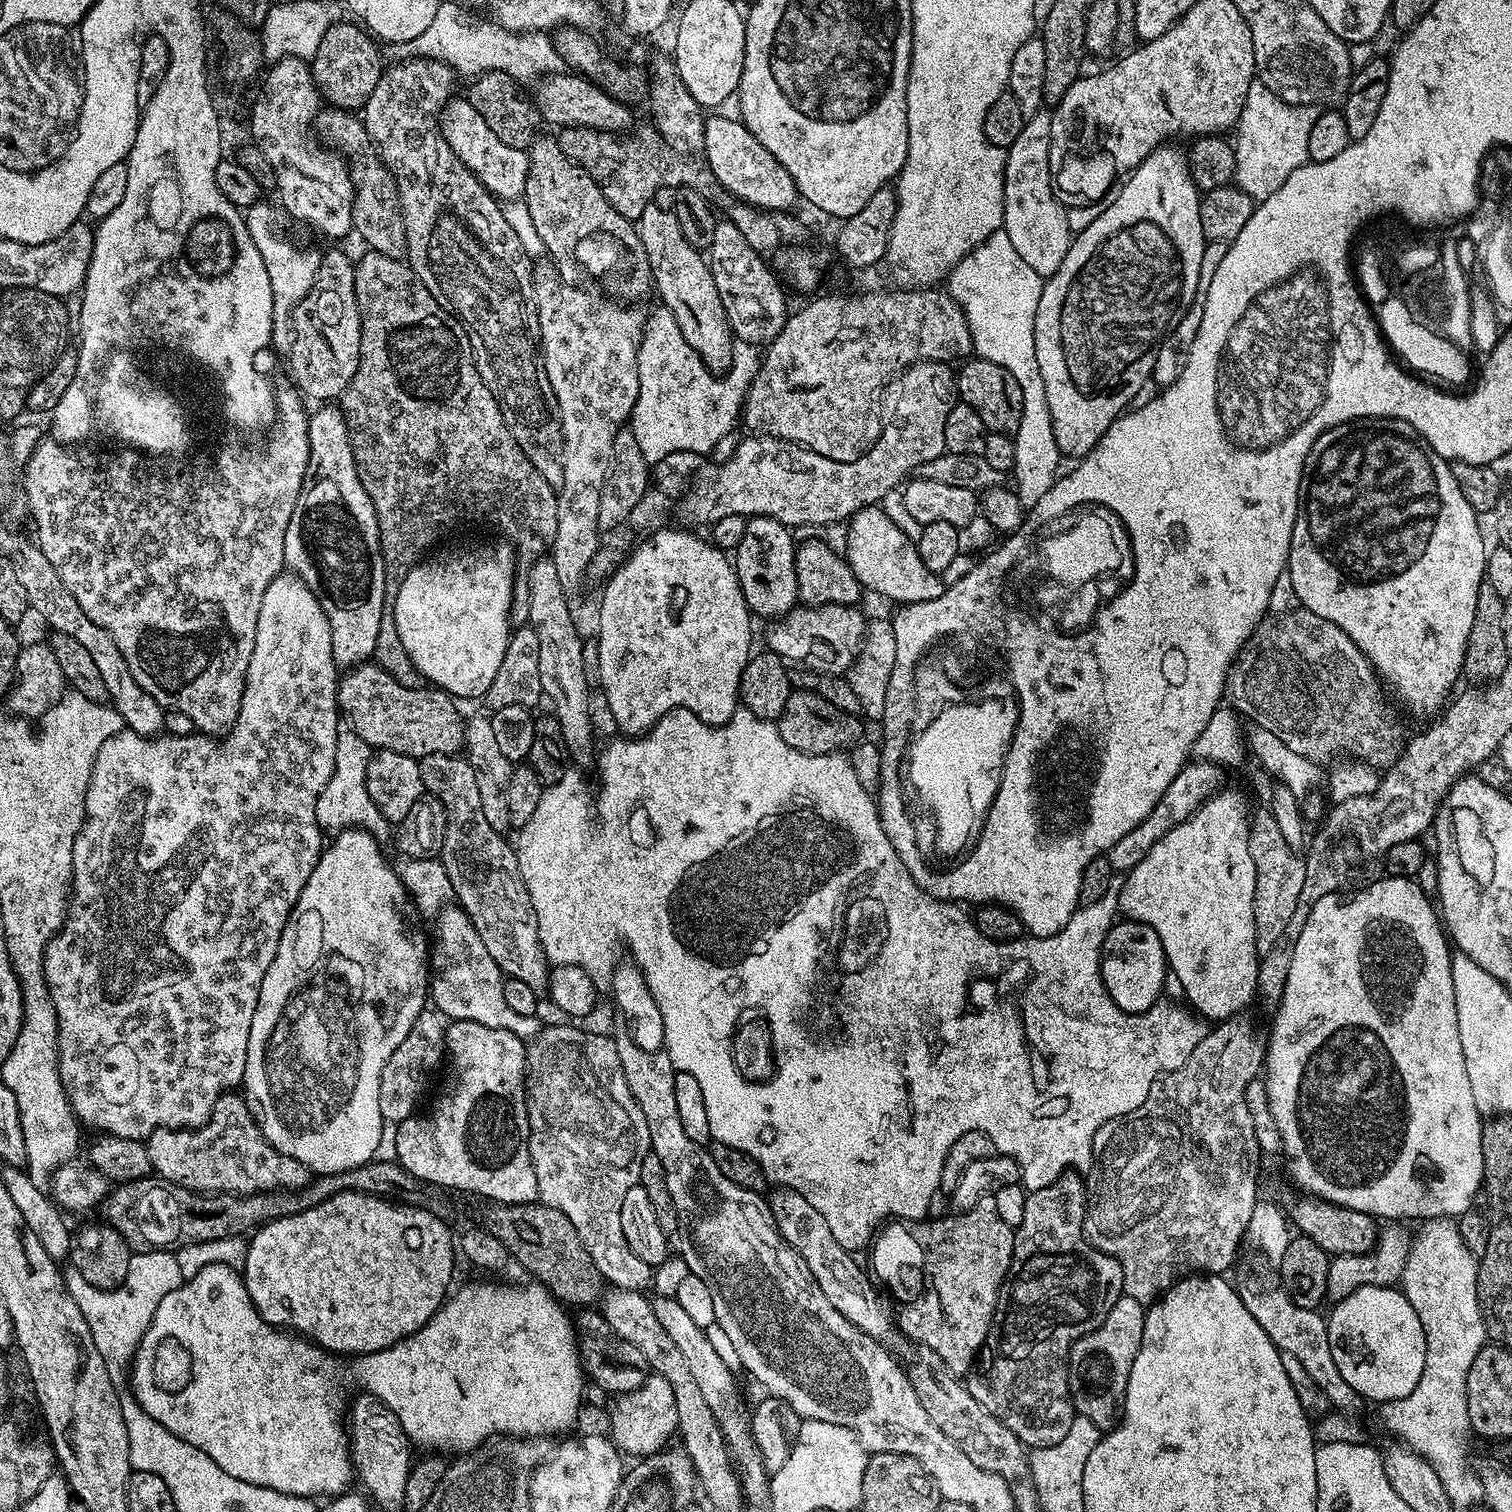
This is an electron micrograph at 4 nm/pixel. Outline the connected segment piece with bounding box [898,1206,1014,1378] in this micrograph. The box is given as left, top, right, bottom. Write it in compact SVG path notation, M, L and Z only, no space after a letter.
M977 1206L952 1216L942 1218L942 1226L948 1228L948 1294L942 1296L944 1300L915 1303L912 1308L918 1312L906 1312L906 1322L898 1328L922 1347L929 1348L951 1376L964 1378L992 1325L996 1299L1014 1254L1014 1230L998 1218L991 1206Z

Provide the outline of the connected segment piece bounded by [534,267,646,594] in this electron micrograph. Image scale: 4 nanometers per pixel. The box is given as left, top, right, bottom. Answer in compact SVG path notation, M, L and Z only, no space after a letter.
M537 267L534 279L540 323L540 351L544 353L546 378L550 378L550 386L556 395L556 408L560 411L566 466L564 485L558 490L558 534L556 541L552 543L550 557L558 570L562 588L567 594L574 594L579 590L580 583L586 580L590 562L602 548L602 533L598 526L598 498L602 498L602 486L606 482L612 461L614 438L629 423L636 400L640 397L636 355L640 349L646 316L643 311L628 310L627 303L617 302L607 295L599 296L596 292L587 292L572 284L559 284L552 268Z

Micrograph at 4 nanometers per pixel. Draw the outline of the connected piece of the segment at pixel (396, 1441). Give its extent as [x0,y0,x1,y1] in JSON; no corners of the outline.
[350,1394,414,1509]

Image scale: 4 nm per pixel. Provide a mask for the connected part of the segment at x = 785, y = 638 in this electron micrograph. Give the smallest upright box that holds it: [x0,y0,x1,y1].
[767,604,866,676]

